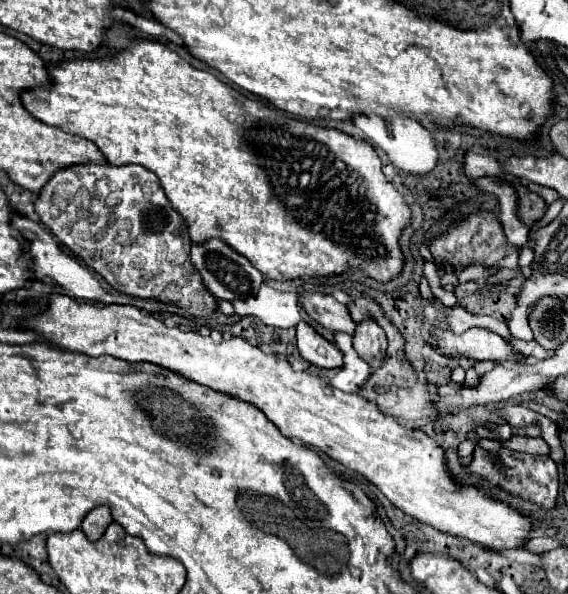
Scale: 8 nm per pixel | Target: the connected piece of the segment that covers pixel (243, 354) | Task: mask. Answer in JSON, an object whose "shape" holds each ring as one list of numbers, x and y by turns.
{"shape":[[53,293,49,309,45,313,37,315,35,319,29,319,27,325,35,333,47,337,51,343,61,345,69,351,81,351,91,357,113,355,113,357,129,361,129,363,147,361,161,369,177,373,189,381,211,387,213,391,227,393,245,403,253,403,257,409,261,409,265,413,265,417,285,437,289,437,289,439,297,437,305,447,319,449,325,455,329,455,331,459,345,465,347,469,361,473,373,485,377,485,379,491,403,513,407,513,443,533,469,539,481,547,495,549,495,551,523,549,525,543,531,539,531,531,533,531,531,517,515,511,509,503,489,497,477,485,459,485,447,469,443,447,433,437,425,435,419,429,407,429,407,427,399,425,397,419,381,413,373,401,367,401,361,395,343,393,307,371,295,371,287,363,287,359,277,361,273,355,263,353,261,349,257,349,255,345,251,345,249,341,245,341,241,337,225,335,223,341,217,345,211,341,211,337,205,337,201,333,195,333,195,331,183,333,179,327,169,329,169,327,165,327,165,323,161,319,147,315,131,305,79,303,79,301,59,295,59,293]]}

